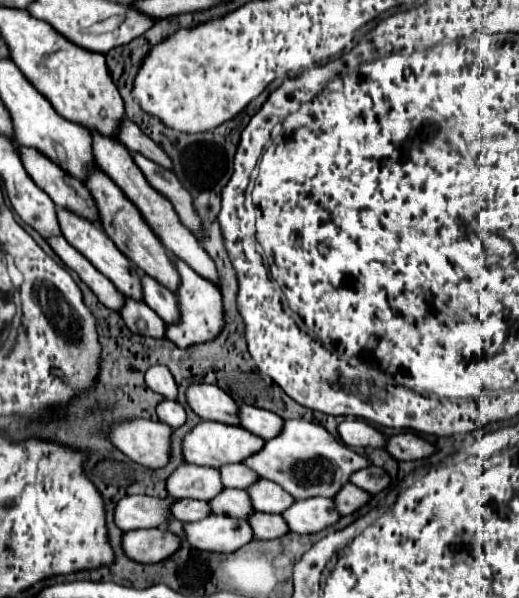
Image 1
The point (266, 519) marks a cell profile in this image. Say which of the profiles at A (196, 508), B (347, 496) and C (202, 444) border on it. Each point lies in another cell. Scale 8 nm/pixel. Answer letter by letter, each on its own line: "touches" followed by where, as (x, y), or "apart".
A: apart
B: apart
C: apart

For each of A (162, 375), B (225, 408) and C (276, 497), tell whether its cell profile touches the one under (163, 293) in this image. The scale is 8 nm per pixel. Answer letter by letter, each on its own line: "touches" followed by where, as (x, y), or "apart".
A: apart
B: apart
C: apart

